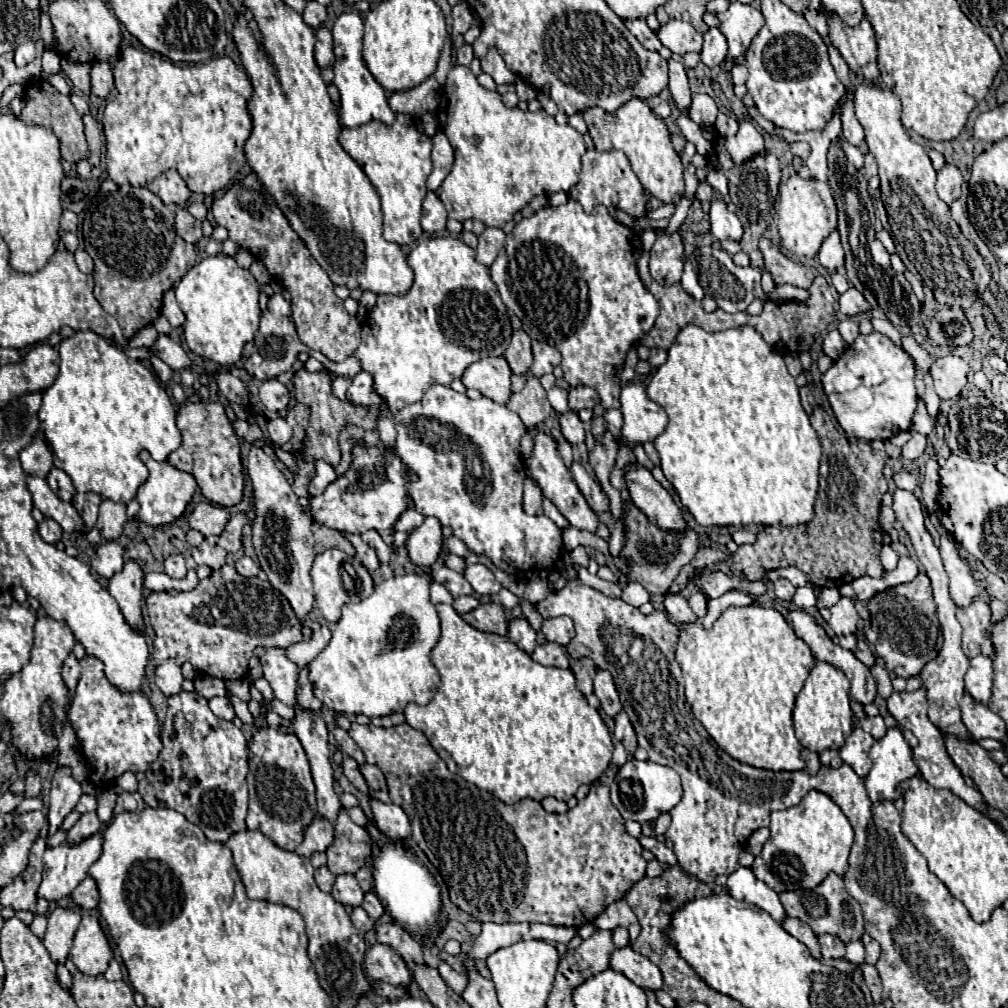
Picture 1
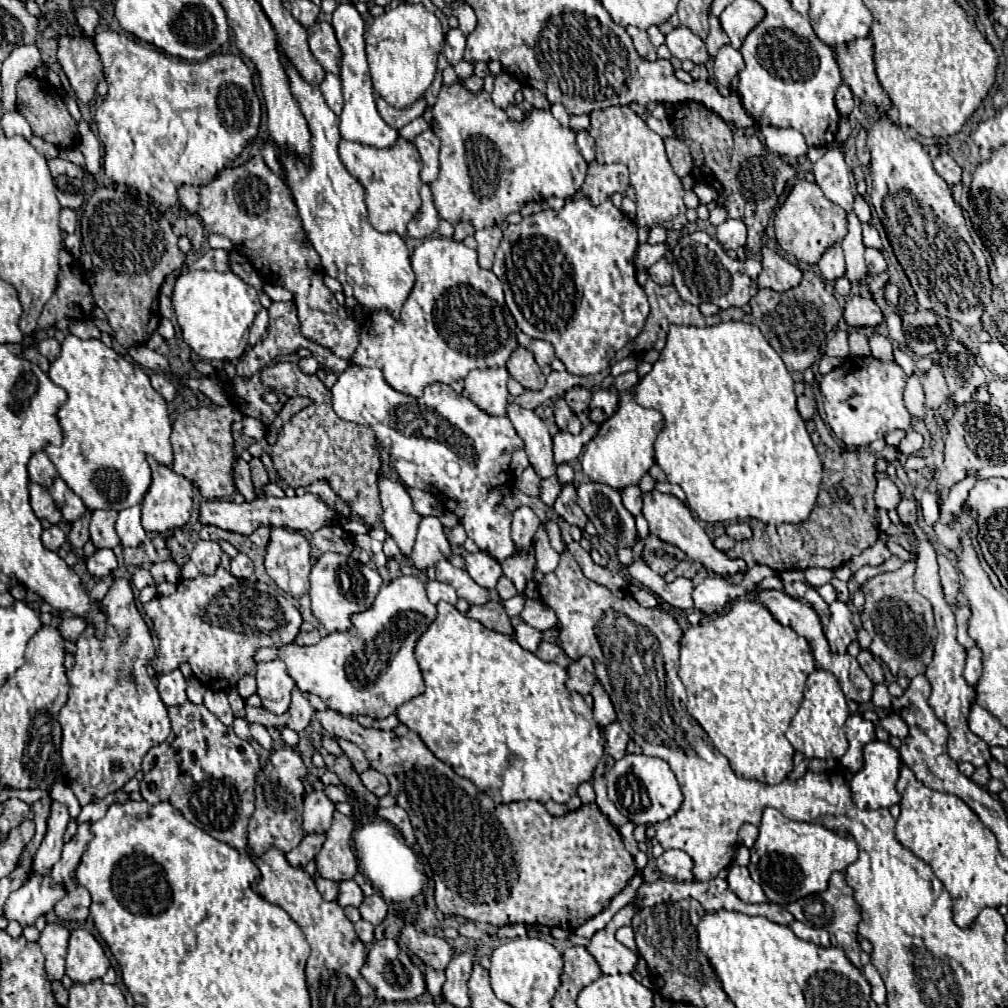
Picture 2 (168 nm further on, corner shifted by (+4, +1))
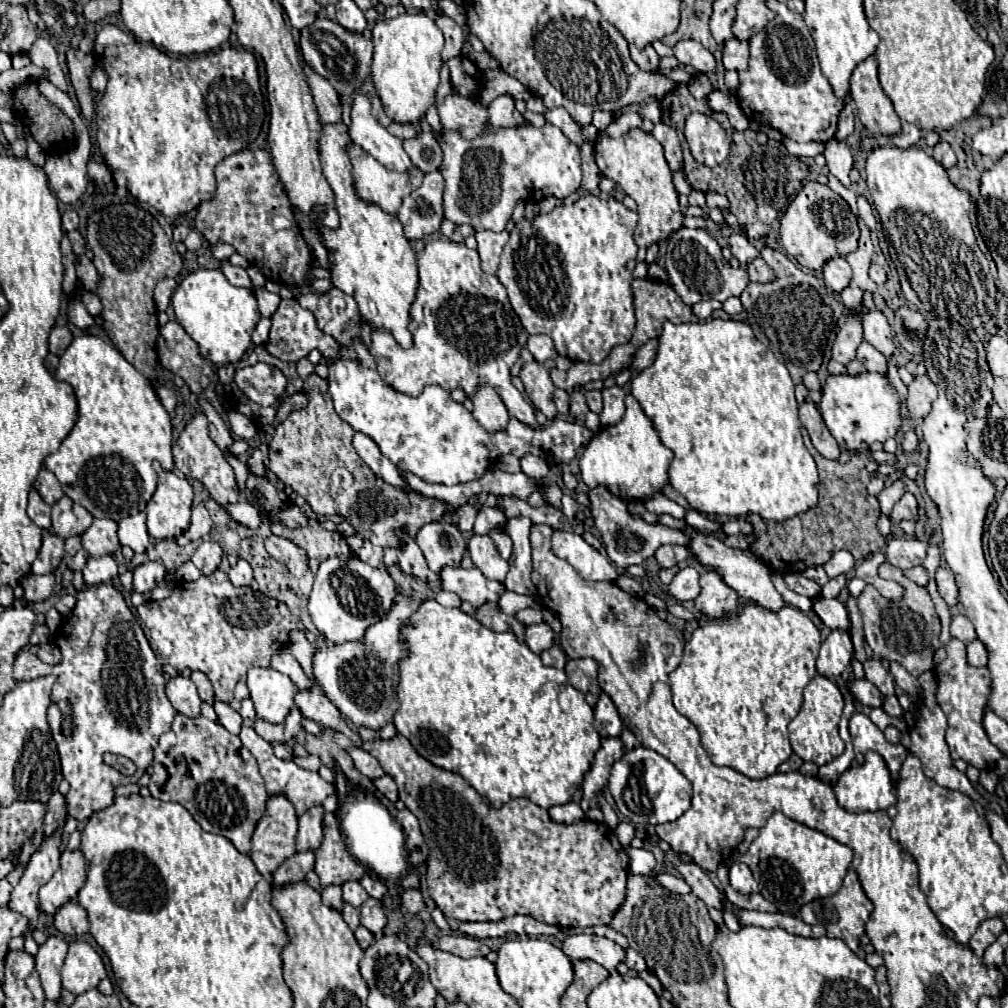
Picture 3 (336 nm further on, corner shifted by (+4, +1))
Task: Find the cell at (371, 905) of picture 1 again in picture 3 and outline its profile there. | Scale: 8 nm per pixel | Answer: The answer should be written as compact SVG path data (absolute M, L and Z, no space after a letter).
M368 899L364 901L360 907L360 923L374 935L374 937L380 937L382 935L382 929L386 925L386 915L384 915L384 909L382 909L382 903L378 899Z

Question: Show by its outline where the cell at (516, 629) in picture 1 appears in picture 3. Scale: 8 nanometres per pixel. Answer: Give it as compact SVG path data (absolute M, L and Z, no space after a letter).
M538 623L538 625L526 627L526 645L536 655L540 655L548 647L552 647L554 645L554 631L552 631L552 627L548 623Z

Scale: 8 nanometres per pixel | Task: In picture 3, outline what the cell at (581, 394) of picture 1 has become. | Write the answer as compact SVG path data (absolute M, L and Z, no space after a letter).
M574 391L570 395L570 415L576 419L576 421L584 421L586 413L588 413L588 405L586 405L586 397L580 393L580 391Z

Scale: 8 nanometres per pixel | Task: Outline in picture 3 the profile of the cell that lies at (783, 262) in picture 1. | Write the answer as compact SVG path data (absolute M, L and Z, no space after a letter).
M756 257L748 265L748 275L750 275L750 281L758 281L758 283L766 283L766 281L772 281L774 279L770 267L764 263L762 257Z

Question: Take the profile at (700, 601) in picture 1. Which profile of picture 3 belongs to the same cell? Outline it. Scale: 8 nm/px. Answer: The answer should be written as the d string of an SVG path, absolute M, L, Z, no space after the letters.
M704 571L700 577L700 585L702 591L694 599L694 607L700 613L712 619L726 619L738 613L738 593L722 581L722 575L718 571Z

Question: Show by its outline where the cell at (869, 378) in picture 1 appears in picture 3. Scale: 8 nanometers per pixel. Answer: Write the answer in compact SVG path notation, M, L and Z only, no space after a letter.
M862 373L862 375L830 375L822 387L822 401L820 401L820 413L830 429L830 433L836 437L840 449L848 451L864 451L874 441L886 441L888 437L896 437L902 421L900 421L900 399L896 395L896 389L888 383L888 379L880 373Z

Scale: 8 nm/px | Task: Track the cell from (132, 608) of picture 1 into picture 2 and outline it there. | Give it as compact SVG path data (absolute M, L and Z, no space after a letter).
M124 577L114 579L102 607L108 613L106 639L96 639L94 629L88 625L76 641L76 665L66 671L70 681L68 703L60 711L66 783L80 805L118 791L140 771L142 757L170 733L166 705L146 673L146 663L154 657L154 641L136 609L130 581Z

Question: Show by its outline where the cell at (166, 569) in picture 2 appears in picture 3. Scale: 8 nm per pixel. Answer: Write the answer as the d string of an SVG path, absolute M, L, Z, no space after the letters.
M150 561L134 569L134 579L132 579L132 591L136 593L148 593L152 591L162 579L166 577L166 569L162 563Z

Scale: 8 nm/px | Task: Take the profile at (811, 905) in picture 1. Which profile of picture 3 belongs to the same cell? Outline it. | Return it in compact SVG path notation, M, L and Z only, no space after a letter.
M850 869L848 875L844 877L844 883L842 883L840 891L834 893L832 897L818 899L818 901L812 901L812 903L804 905L804 907L800 909L800 919L802 919L804 923L810 923L810 925L814 925L814 923L824 925L830 937L842 939L854 953L858 953L858 943L860 943L860 937L862 937L862 933L864 933L864 925L866 925L866 921L868 921L872 909L874 909L874 905L872 905L872 901L866 897L866 893L864 893L860 881L858 881L856 871Z

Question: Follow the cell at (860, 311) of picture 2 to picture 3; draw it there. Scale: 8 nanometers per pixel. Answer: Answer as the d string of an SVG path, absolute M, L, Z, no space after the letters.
M866 309L862 315L862 327L864 327L864 341L874 345L882 355L892 357L896 351L892 329L886 321L886 317L878 309Z

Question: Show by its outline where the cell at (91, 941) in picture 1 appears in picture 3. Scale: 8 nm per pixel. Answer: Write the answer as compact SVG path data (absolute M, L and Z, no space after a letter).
M86 941L70 943L64 967L62 967L62 987L74 995L96 989L106 977L106 969L98 951Z

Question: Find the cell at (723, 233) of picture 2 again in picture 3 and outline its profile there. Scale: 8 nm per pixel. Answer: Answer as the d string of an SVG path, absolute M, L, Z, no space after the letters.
M738 233L730 235L728 245L730 245L730 249L732 249L732 255L734 255L742 265L746 265L746 263L750 263L750 261L754 261L754 259L758 257L758 249L756 249L744 235L738 235Z

